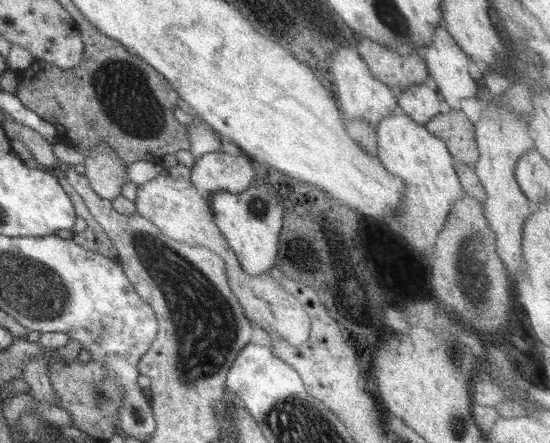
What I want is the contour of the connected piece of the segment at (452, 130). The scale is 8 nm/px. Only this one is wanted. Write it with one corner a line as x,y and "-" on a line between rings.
449,108
447,111
428,120
424,126
433,136
440,138
447,145
450,154
456,160
454,162
455,170
465,195
472,196
484,204
487,197
474,167
475,162
479,159
479,151
475,142
475,126
470,122
468,116
461,110

